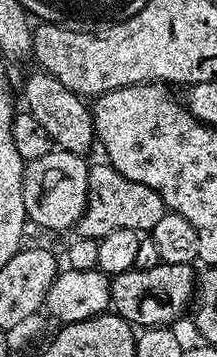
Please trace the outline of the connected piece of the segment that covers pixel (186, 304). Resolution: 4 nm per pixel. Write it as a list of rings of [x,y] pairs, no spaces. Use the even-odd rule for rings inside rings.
[[[160,262],[155,268],[126,270],[124,274],[114,275],[111,278],[111,310],[135,328],[170,327],[186,310],[188,313],[195,297],[197,274],[191,269],[188,264]]]

